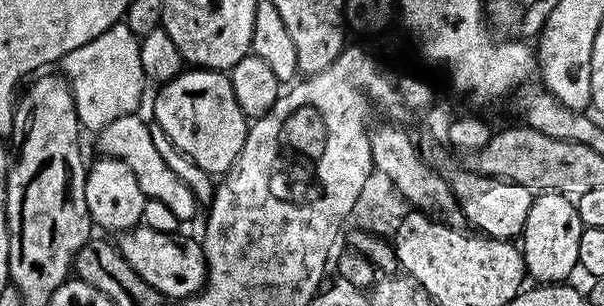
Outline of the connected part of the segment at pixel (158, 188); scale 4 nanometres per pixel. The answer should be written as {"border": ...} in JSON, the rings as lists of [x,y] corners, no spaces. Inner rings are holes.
{"border":[[[134,114],[125,117],[119,117],[116,121],[111,122],[103,129],[97,132],[99,138],[100,153],[103,156],[111,156],[115,160],[125,162],[133,174],[137,174],[137,182],[141,185],[141,190],[146,194],[148,200],[163,202],[177,214],[180,222],[187,222],[195,216],[195,211],[201,208],[195,195],[169,170],[165,158],[161,158],[157,146],[153,146],[153,134],[151,133],[151,124],[142,120],[142,115]]]}

